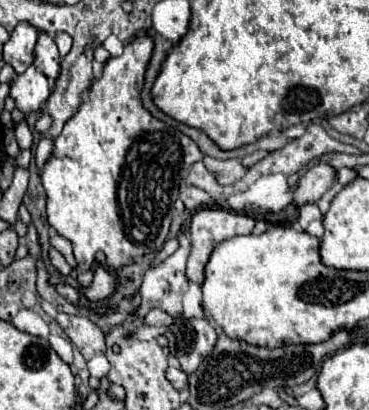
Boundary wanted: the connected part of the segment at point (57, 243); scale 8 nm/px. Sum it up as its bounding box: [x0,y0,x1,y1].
[49,229,77,267]

